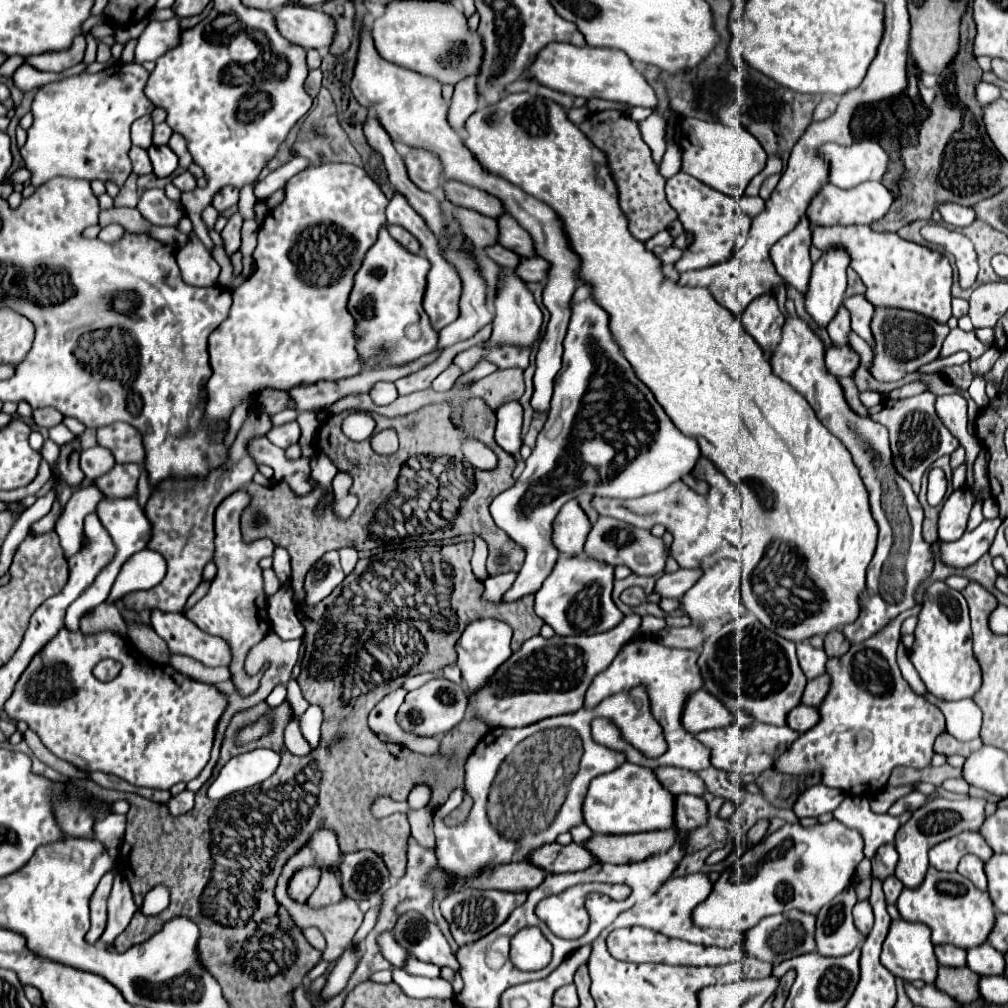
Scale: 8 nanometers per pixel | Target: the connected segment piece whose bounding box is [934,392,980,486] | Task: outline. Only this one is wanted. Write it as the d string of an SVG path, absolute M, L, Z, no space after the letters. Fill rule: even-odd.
M956 392L950 396L936 398L936 414L942 420L942 424L952 432L954 438L958 438L960 446L966 450L966 484L974 484L974 460L980 452L980 444L976 442L976 436L972 436L966 428L966 400Z

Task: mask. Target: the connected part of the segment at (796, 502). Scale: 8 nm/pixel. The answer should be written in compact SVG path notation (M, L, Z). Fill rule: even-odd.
M532 92L508 94L498 104L480 108L466 120L464 146L474 154L474 158L480 162L480 166L486 172L496 174L496 176L508 180L510 184L522 188L526 194L542 200L544 204L548 204L558 214L558 218L562 220L562 228L566 232L566 240L568 240L572 252L578 252L578 258L580 258L578 278L580 278L580 282L590 284L590 288L594 292L592 294L594 302L600 304L600 308L606 310L606 314L610 318L612 336L614 336L616 344L620 346L620 350L624 352L626 360L632 364L636 376L652 390L658 404L664 408L664 412L674 422L674 426L678 430L682 430L686 436L694 438L700 446L702 456L712 460L718 466L718 470L722 470L722 474L734 484L736 492L742 498L742 548L740 548L740 552L742 552L742 602L744 602L744 606L766 628L770 628L772 632L778 632L778 636L788 638L792 642L806 640L814 634L826 636L826 632L842 630L846 624L854 622L858 618L858 612L860 612L858 594L866 588L866 568L868 568L868 564L874 556L878 528L874 524L874 518L870 516L868 496L866 496L866 488L860 480L858 468L854 466L852 456L844 448L844 444L838 438L834 438L826 430L826 426L820 424L820 420L816 418L810 404L790 384L786 384L784 380L780 380L772 372L772 366L770 366L766 354L762 352L758 342L750 334L746 334L740 318L736 318L728 308L722 308L712 298L708 288L692 288L692 286L682 288L678 282L672 282L670 278L666 278L662 274L660 258L654 252L646 250L644 242L636 240L628 230L628 220L626 220L626 216L624 216L624 212L618 204L618 188L614 184L614 178L612 178L606 156L580 132L580 128L576 124L572 124L568 120L566 110L560 104L556 104L554 100L536 96Z

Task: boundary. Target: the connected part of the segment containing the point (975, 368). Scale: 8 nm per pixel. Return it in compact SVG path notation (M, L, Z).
M991 346L990 349L986 350L979 358L970 360L970 368L973 375L989 372L1000 355L1001 351L997 350L994 346Z

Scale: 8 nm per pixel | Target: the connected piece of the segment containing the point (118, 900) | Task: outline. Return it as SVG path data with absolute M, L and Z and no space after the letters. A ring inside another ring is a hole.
M116 874L114 888L108 898L108 926L106 926L100 942L104 946L110 946L114 942L114 938L128 926L134 912L136 912L136 904L132 900L132 890L130 890L128 882L120 874Z

